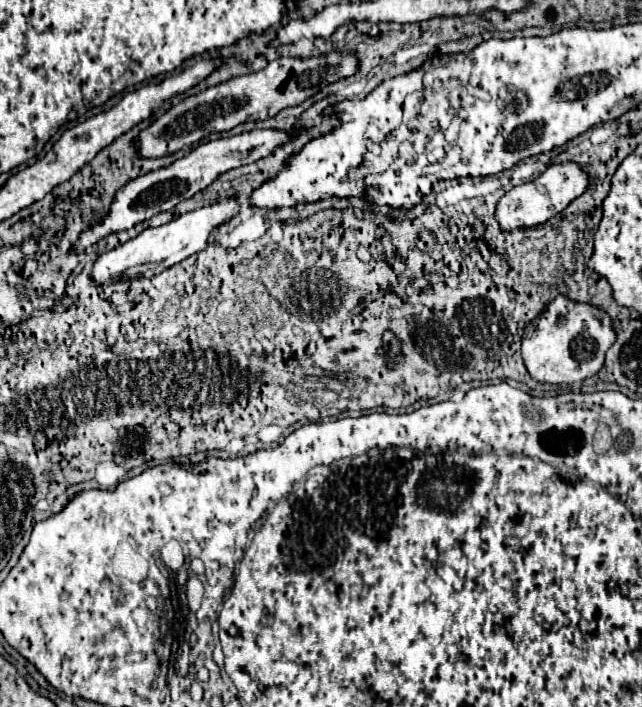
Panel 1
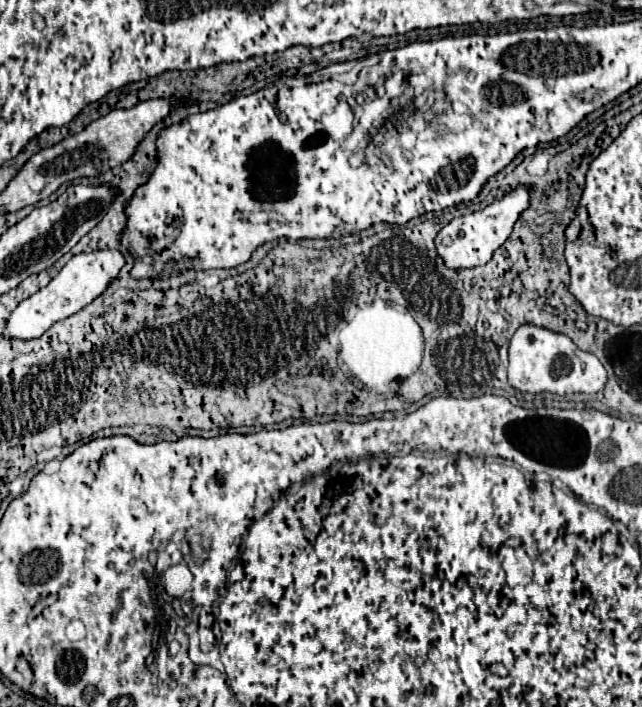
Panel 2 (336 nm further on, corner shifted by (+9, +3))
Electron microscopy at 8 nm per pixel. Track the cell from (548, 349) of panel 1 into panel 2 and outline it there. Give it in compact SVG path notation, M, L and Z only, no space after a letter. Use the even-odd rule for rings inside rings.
M519 326L509 346L509 384L519 392L539 394L597 394L607 384L607 370L595 354L579 350L571 338L539 326Z

